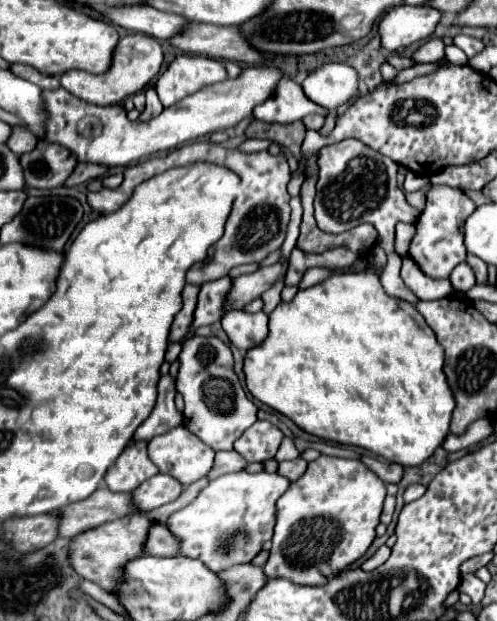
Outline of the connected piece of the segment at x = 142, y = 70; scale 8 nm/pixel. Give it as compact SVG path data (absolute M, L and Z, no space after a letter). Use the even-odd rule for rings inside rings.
M128 34L124 36L116 50L114 50L114 60L112 66L106 74L90 74L90 72L82 72L82 70L70 70L66 74L62 74L60 84L62 88L66 88L70 94L98 104L98 106L110 106L110 104L118 104L122 100L126 100L128 96L142 92L160 72L164 62L164 52L162 46L156 38L146 36L146 34Z

